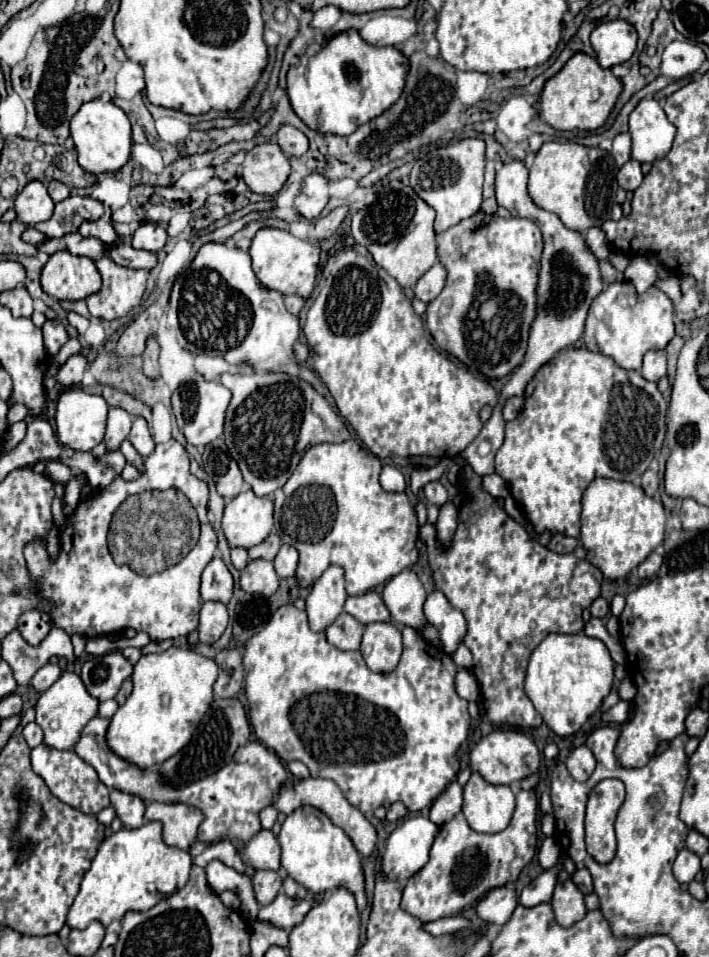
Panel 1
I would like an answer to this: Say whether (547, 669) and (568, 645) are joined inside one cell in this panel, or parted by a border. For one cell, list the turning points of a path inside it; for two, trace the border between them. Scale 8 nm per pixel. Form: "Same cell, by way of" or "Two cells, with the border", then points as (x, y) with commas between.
Same cell, by way of (553, 651)

